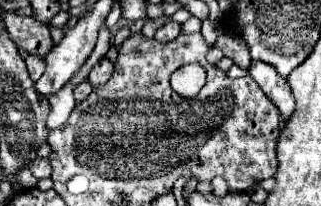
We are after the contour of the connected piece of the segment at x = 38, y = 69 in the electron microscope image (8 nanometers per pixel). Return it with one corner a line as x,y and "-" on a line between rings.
30,55
30,57
26,59
26,65
28,65
28,73
30,73
32,81
38,81
38,79
42,77
42,71
44,71
44,59

